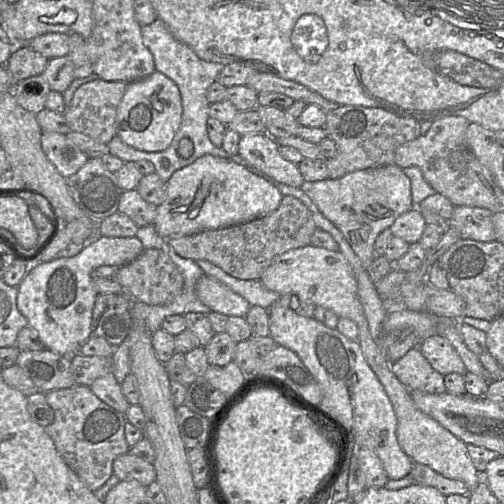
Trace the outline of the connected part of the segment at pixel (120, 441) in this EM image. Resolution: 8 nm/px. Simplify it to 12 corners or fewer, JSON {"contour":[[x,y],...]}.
{"contour":[[85,385],[52,390],[46,433],[91,491],[130,450],[125,414]]}

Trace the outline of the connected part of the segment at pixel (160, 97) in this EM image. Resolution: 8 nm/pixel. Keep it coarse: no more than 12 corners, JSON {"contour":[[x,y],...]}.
{"contour":[[155,70],[128,84],[117,135],[167,149],[182,119],[177,85]]}

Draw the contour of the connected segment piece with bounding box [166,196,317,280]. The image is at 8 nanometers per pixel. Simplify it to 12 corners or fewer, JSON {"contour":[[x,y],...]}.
{"contour":[[283,196],[266,216],[166,241],[238,279],[309,245],[308,207]]}

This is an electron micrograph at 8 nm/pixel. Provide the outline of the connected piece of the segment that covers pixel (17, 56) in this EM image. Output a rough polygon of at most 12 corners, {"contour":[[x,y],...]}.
{"contour":[[16,45],[5,64],[11,85],[42,74],[49,59]]}

